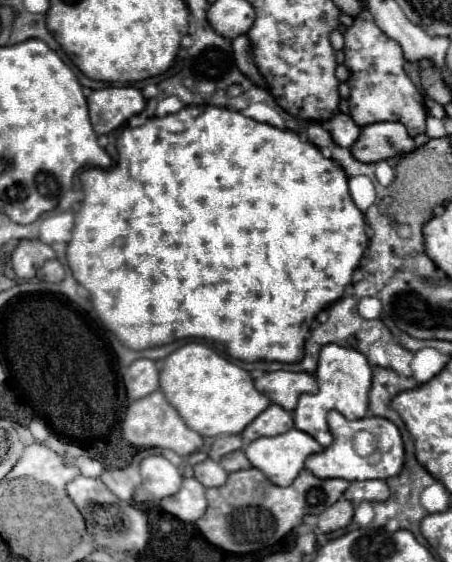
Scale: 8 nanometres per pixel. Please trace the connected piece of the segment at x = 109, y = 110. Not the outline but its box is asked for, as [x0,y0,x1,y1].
[89,87,147,135]

